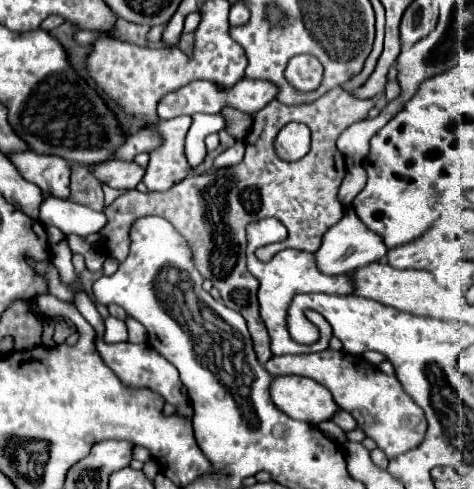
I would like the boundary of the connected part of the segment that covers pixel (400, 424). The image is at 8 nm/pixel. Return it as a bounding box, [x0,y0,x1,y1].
[263,348,427,458]

